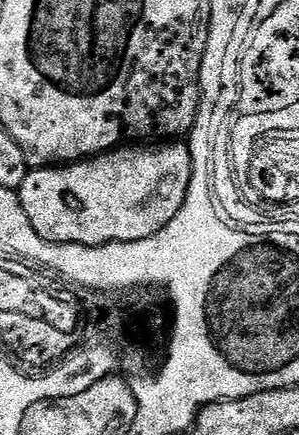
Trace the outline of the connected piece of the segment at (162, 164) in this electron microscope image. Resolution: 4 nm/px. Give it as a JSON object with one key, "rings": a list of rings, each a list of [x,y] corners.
{"rings":[[[185,143],[119,146],[112,152],[103,152],[101,156],[89,160],[33,169],[16,191],[19,202],[24,206],[24,214],[28,214],[28,222],[32,222],[32,230],[48,242],[84,246],[123,244],[157,236],[161,228],[168,226],[168,222],[180,214],[180,206],[184,206],[188,190],[192,187],[193,173],[194,163]]]}

